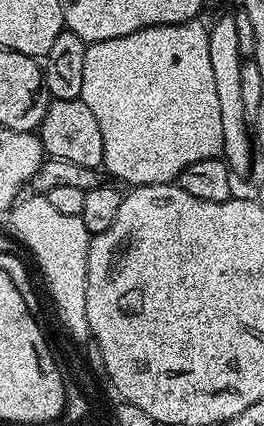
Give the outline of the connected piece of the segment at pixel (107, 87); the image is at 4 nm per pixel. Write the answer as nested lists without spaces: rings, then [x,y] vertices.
[[[201,20],[180,22],[170,26],[148,26],[139,32],[119,36],[115,40],[88,43],[83,56],[83,88],[80,99],[87,104],[87,108],[91,108],[91,113],[94,114],[96,122],[99,123],[99,132],[103,132],[103,166],[104,169],[109,169],[118,178],[118,180],[116,179],[118,183],[129,182],[130,187],[150,186],[164,182],[173,184],[183,172],[183,168],[195,164],[195,160],[222,157],[223,112],[215,93],[215,72],[211,72],[209,32],[206,23],[201,23]]]

